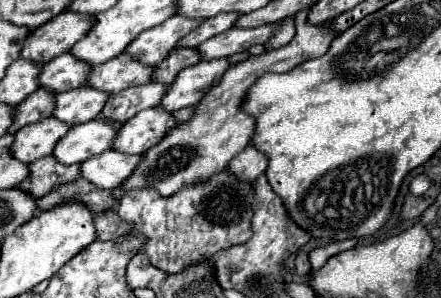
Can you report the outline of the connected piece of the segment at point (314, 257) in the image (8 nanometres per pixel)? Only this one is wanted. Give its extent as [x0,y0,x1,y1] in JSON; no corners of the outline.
[309,238,357,271]

